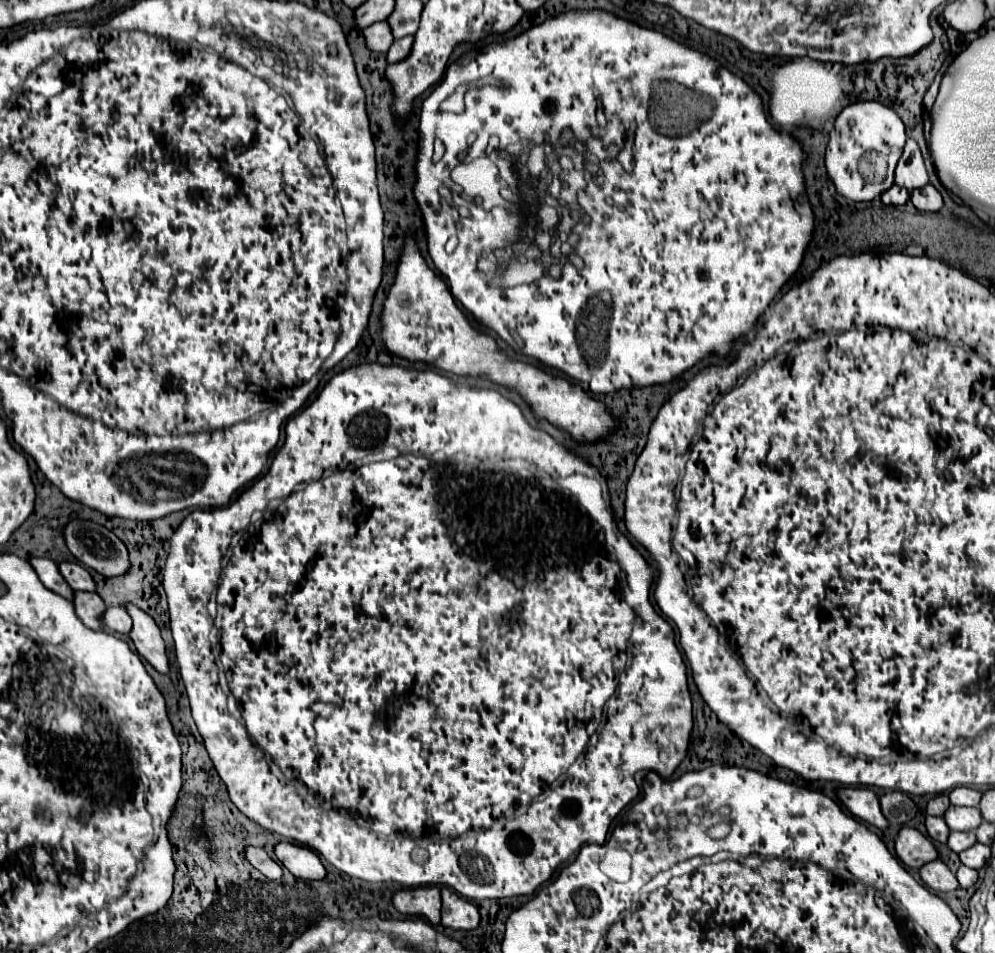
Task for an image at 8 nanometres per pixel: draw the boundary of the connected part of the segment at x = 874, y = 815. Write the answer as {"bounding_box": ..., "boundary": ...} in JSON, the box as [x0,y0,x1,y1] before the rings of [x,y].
{"bounding_box":[837,788,887,828],"boundary":[[[837,788],[837,798],[845,804],[845,808],[859,820],[865,820],[877,828],[887,828],[887,820],[883,820],[879,812],[879,798],[873,790],[867,788]]]}

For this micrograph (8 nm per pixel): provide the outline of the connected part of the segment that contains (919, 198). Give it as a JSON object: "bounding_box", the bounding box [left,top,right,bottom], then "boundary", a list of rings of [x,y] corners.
{"bounding_box":[911,184,943,212],"boundary":[[[927,184],[923,188],[917,188],[911,194],[911,202],[921,212],[939,212],[943,208],[943,198],[931,184]]]}

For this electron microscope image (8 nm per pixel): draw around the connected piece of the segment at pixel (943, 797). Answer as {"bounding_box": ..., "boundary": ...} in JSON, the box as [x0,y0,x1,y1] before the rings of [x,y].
{"bounding_box":[927,794,949,816],"boundary":[[[939,794],[939,796],[935,796],[935,798],[931,798],[927,802],[927,814],[929,816],[943,816],[947,806],[949,806],[949,796],[947,794]]]}

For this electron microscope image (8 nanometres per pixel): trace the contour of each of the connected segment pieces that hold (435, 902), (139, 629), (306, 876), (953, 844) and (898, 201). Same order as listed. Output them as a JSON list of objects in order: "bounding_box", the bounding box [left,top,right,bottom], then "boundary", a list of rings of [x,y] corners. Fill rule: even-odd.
[{"bounding_box":[393,886,441,926],"boundary":[[[437,886],[401,888],[393,894],[393,906],[407,916],[423,916],[435,926],[441,922],[441,894]]]},{"bounding_box":[125,604,169,674],"boundary":[[[125,604],[125,610],[133,620],[129,638],[133,640],[139,656],[143,656],[155,670],[167,674],[169,668],[167,668],[167,656],[165,656],[165,642],[161,638],[159,626],[147,612],[137,608],[135,604]]]},{"bounding_box":[275,842,327,880],"boundary":[[[281,842],[275,846],[275,854],[277,854],[279,862],[293,876],[297,876],[301,880],[323,880],[327,876],[327,870],[321,864],[319,856],[307,846]]]},{"bounding_box":[947,832,977,854],"boundary":[[[951,832],[951,834],[949,834],[949,840],[947,840],[947,846],[949,846],[953,852],[959,854],[959,852],[971,848],[975,842],[977,842],[975,832]]]},{"bounding_box":[881,186,909,206],"boundary":[[[891,186],[883,196],[881,196],[883,204],[891,204],[891,206],[903,206],[909,200],[909,192],[905,188],[899,186]]]}]

